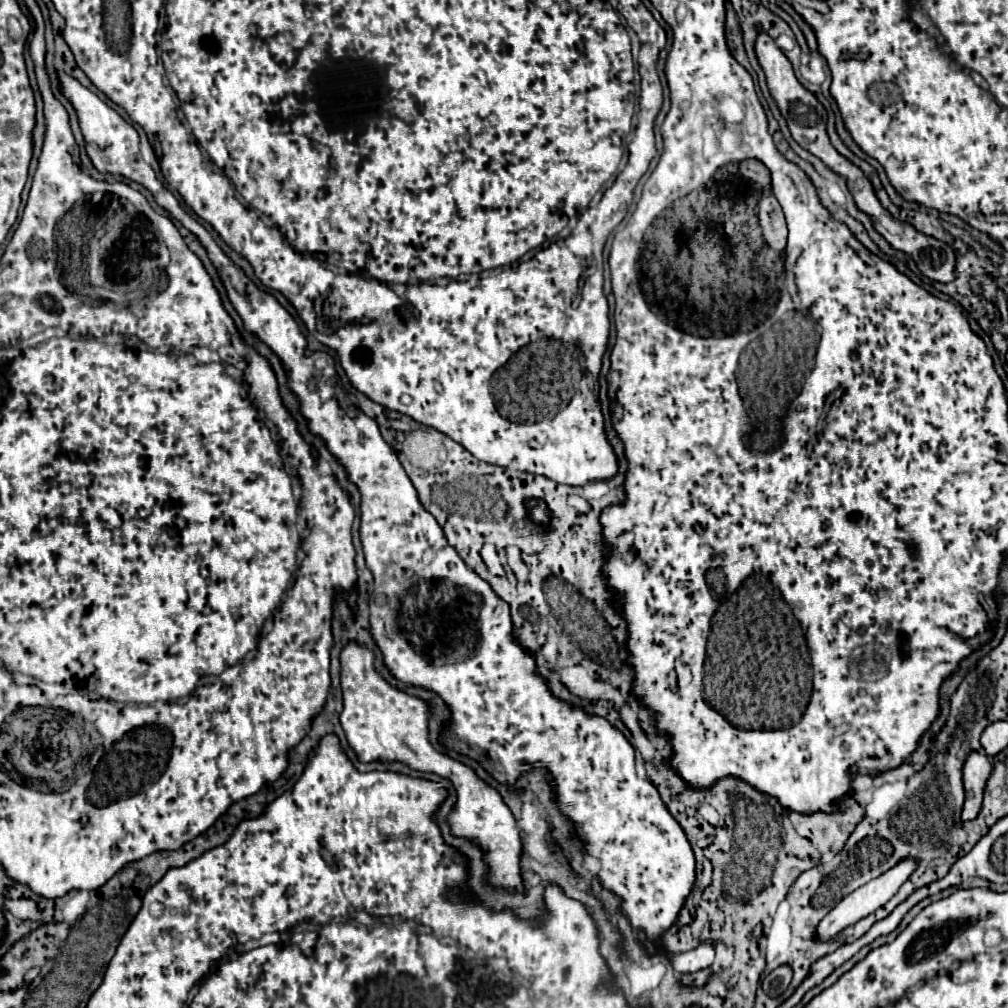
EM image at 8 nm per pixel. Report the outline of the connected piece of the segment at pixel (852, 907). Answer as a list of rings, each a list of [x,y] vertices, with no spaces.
[[[912,860],[898,862],[892,870],[884,872],[882,876],[878,876],[878,878],[870,880],[868,884],[860,886],[858,890],[854,890],[850,896],[846,896],[836,908],[832,908],[832,910],[822,918],[822,922],[816,926],[816,940],[824,942],[824,940],[828,940],[828,938],[836,938],[836,934],[840,934],[844,928],[856,924],[860,918],[866,918],[868,914],[872,914],[874,910],[878,910],[882,904],[886,904],[886,902],[898,892],[898,888],[900,888],[902,882],[914,872],[914,868],[916,868],[916,862],[912,862]]]

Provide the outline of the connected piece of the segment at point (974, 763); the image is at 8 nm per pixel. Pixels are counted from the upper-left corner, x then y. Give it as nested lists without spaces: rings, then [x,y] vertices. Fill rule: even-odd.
[[[972,752],[964,764],[964,788],[966,788],[966,802],[964,802],[964,820],[972,820],[980,814],[982,808],[982,794],[986,780],[992,774],[992,762],[984,752]]]

